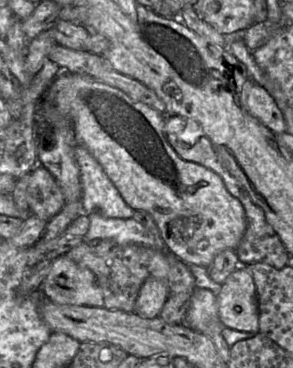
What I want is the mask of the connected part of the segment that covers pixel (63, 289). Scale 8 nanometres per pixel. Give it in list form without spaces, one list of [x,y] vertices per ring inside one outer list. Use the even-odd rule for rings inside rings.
[[[59,256],[42,284],[42,295],[61,305],[103,307],[101,287],[92,271],[66,256]]]

